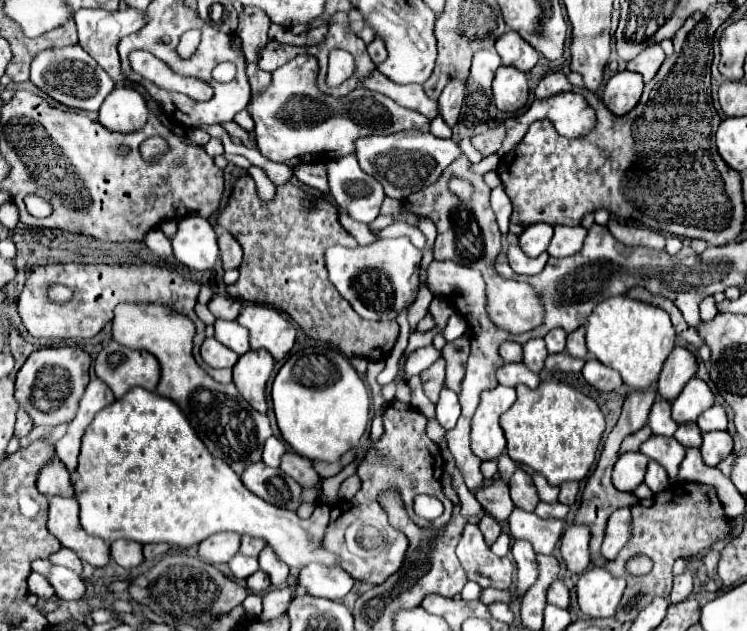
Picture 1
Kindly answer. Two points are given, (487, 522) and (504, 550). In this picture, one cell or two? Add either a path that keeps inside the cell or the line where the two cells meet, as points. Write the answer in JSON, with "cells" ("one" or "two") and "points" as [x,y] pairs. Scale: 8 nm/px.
{"cells":"two","points":[[491,545],[498,539],[498,536],[501,534],[501,531],[505,529]]}

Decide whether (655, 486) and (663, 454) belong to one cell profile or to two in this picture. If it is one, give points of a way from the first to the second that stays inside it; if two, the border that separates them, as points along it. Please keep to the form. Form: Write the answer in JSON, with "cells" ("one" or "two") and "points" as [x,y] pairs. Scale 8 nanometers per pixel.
{"cells":"two","points":[[649,460],[653,460],[658,462],[658,464],[661,464],[666,469],[669,479],[672,482]]}

